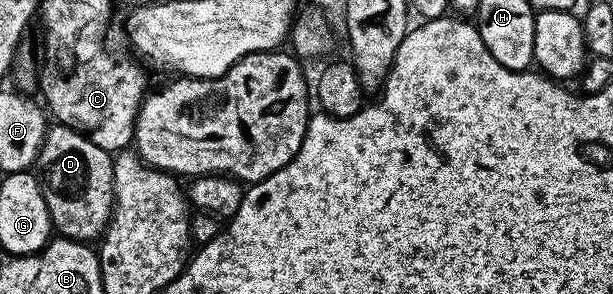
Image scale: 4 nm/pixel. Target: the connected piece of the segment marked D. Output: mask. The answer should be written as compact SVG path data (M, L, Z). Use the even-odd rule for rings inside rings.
M51 125L38 152L36 177L44 204L48 204L51 227L61 237L89 243L101 235L114 210L114 159L111 151L92 144L92 140L72 128Z

